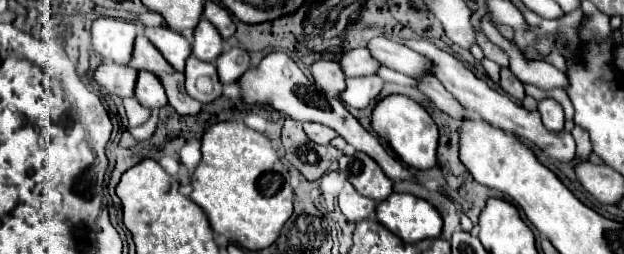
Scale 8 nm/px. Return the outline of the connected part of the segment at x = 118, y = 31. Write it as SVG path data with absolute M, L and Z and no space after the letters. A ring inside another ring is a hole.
M97 18L91 26L91 44L95 52L117 62L127 64L133 52L135 24L119 18Z

